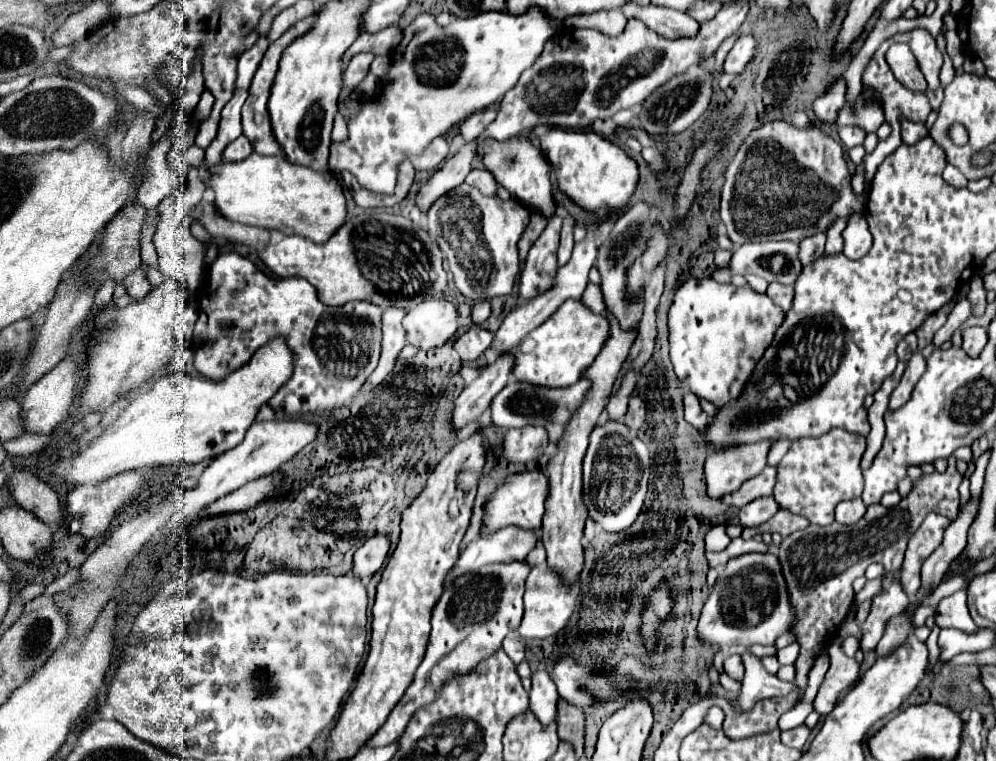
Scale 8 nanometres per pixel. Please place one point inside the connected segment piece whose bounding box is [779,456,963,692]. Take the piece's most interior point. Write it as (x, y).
(819, 585)

